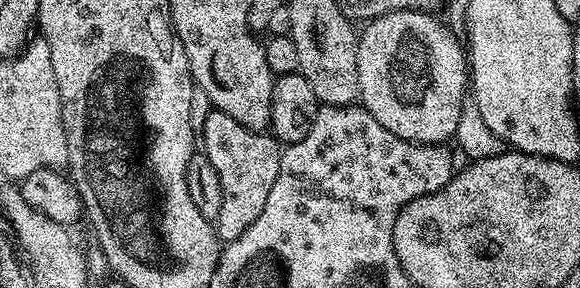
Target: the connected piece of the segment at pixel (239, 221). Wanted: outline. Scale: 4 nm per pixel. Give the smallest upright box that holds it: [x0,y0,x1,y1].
[200,111,282,242]

